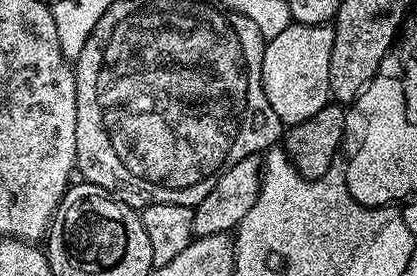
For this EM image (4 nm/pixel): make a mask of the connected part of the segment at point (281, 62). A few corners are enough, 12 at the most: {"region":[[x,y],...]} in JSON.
{"region":[[332,26],[268,40],[261,84],[283,125],[331,103]]}

